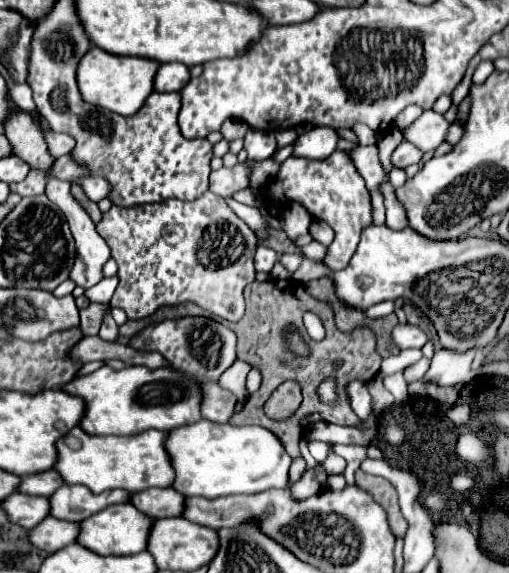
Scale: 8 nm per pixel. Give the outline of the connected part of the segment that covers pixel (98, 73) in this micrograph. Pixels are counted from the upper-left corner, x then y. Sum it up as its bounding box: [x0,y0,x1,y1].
[77,48,159,116]

